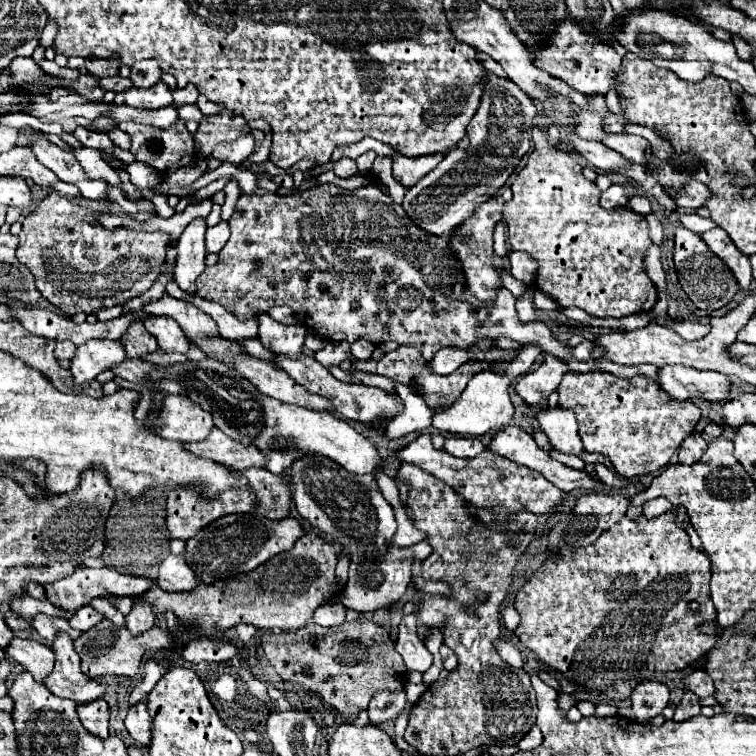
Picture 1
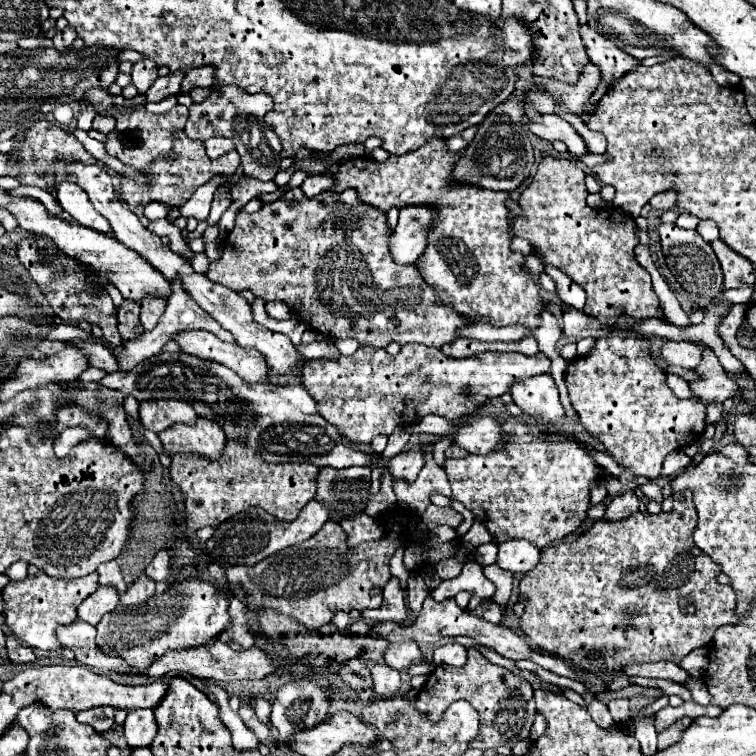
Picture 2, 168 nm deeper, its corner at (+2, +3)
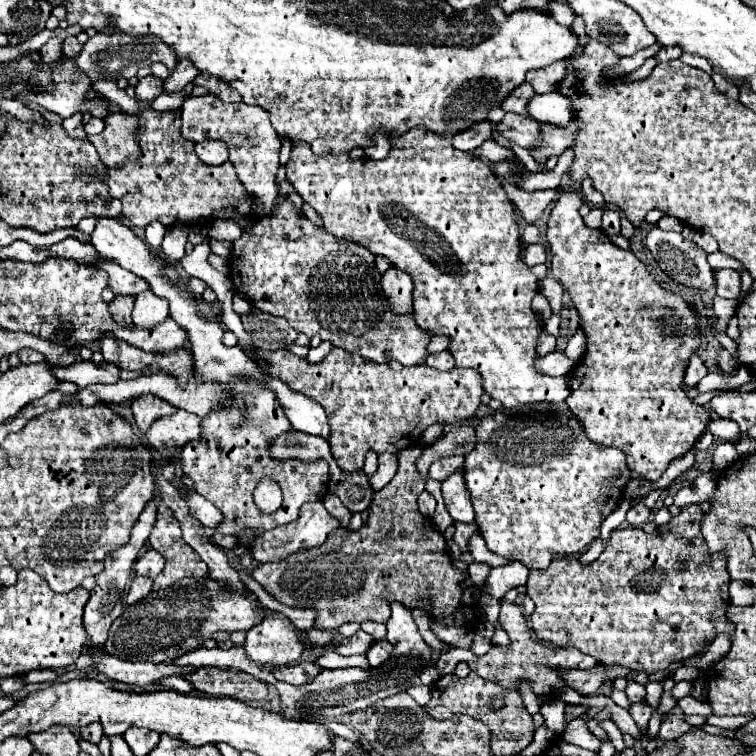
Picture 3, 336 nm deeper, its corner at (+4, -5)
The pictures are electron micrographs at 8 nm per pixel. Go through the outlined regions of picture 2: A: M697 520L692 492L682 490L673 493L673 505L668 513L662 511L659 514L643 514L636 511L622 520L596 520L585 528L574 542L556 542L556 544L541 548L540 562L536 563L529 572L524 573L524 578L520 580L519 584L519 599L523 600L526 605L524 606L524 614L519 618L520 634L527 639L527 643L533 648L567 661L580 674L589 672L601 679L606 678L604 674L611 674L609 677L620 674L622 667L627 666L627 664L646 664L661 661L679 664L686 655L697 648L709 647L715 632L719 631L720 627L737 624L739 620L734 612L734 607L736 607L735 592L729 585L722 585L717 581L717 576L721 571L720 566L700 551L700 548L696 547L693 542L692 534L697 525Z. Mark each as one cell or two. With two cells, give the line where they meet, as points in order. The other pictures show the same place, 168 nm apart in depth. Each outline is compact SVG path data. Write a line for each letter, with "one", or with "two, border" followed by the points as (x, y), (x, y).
A: one

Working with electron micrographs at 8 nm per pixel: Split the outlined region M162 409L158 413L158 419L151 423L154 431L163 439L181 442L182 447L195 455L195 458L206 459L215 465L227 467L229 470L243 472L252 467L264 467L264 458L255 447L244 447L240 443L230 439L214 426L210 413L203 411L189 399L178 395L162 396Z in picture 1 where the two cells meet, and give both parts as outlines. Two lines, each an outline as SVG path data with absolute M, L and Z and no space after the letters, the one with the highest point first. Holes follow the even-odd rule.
M178 395L162 396L158 419L151 423L163 439L181 443L206 439L214 426L210 413Z
M216 426L212 428L206 439L181 444L186 451L194 454L195 458L206 459L229 470L243 472L252 467L264 467L264 458L255 447L242 446Z

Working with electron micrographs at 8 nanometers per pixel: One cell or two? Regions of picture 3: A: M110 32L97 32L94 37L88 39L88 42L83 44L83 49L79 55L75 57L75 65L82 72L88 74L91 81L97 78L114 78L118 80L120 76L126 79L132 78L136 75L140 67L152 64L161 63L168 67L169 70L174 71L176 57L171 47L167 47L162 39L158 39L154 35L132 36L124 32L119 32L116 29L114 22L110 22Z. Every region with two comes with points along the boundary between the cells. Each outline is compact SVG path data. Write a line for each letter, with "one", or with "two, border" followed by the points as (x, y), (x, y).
A: one

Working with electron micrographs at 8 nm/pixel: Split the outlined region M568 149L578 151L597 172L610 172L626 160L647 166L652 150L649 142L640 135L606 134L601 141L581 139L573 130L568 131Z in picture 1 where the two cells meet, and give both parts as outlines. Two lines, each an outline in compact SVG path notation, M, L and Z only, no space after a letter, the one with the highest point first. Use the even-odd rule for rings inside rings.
M573 130L568 131L568 133L570 133L568 135L568 143L570 143L567 146L568 149L578 151L580 155L586 157L586 161L591 165L591 168L595 168L597 172L610 172L611 169L625 164L626 160L623 155L610 150L601 141L581 139Z
M606 134L601 143L609 147L610 150L623 155L625 160L632 160L640 165L647 166L653 156L649 142L640 135Z

